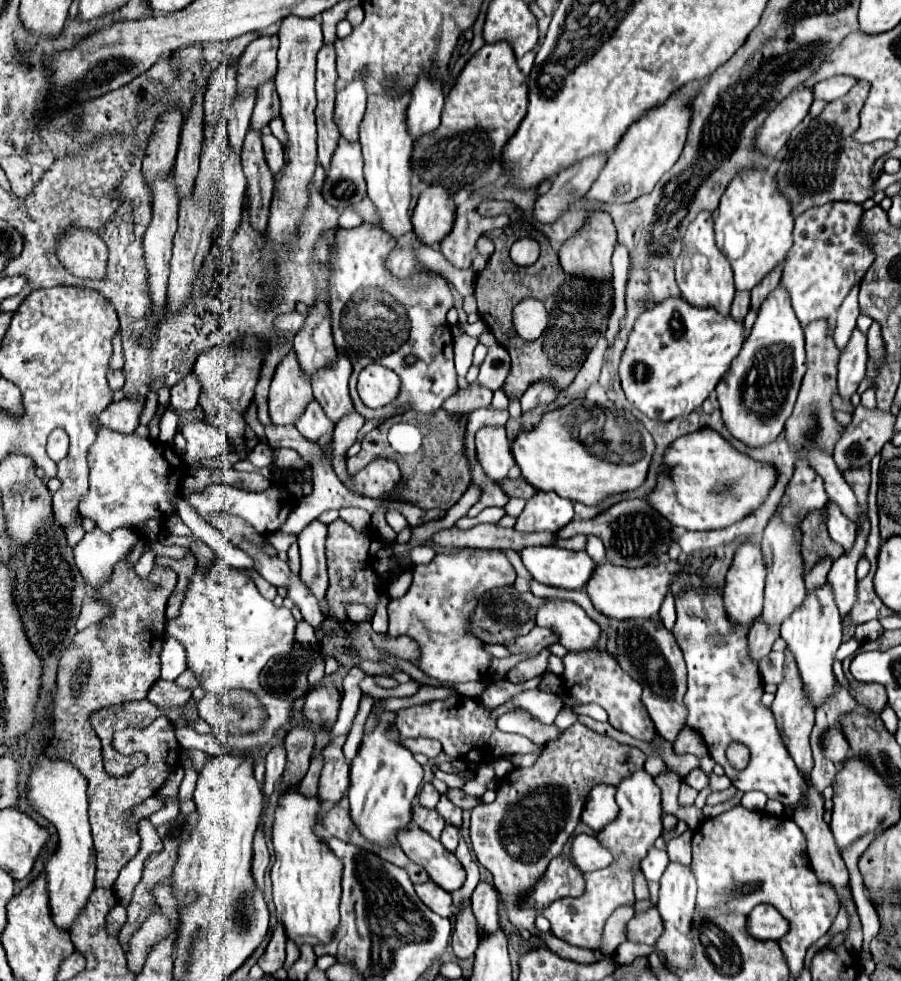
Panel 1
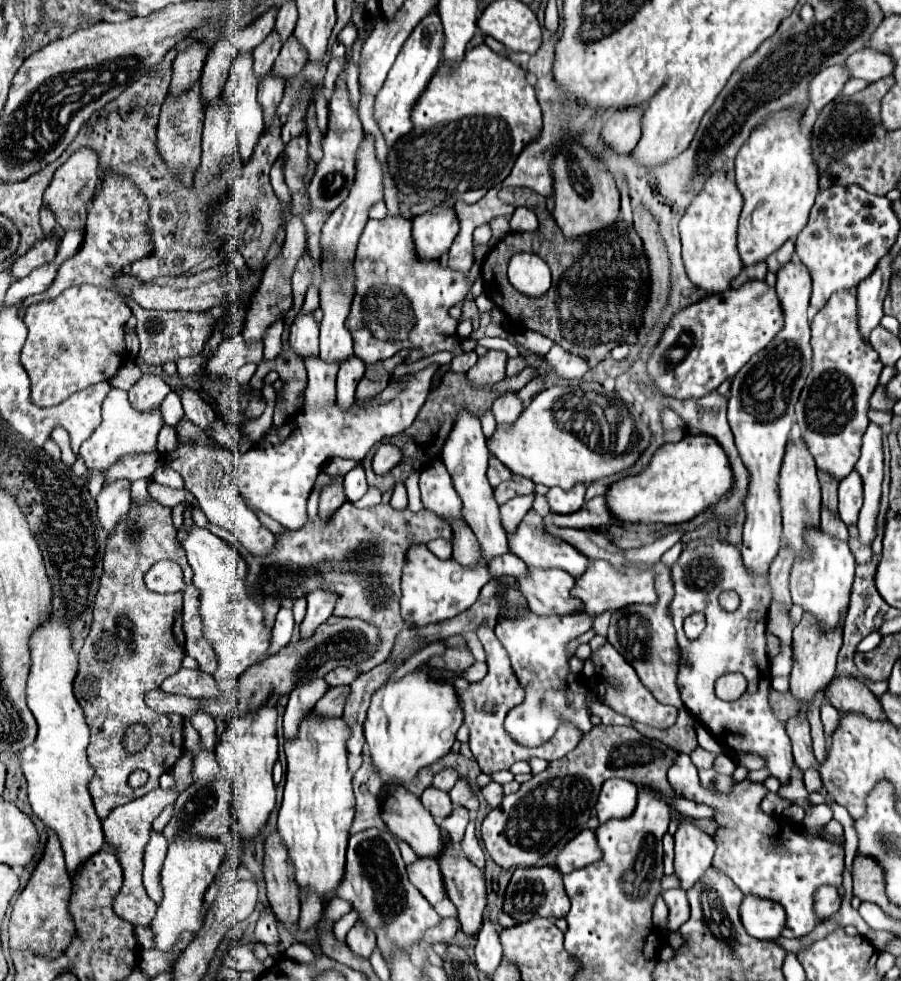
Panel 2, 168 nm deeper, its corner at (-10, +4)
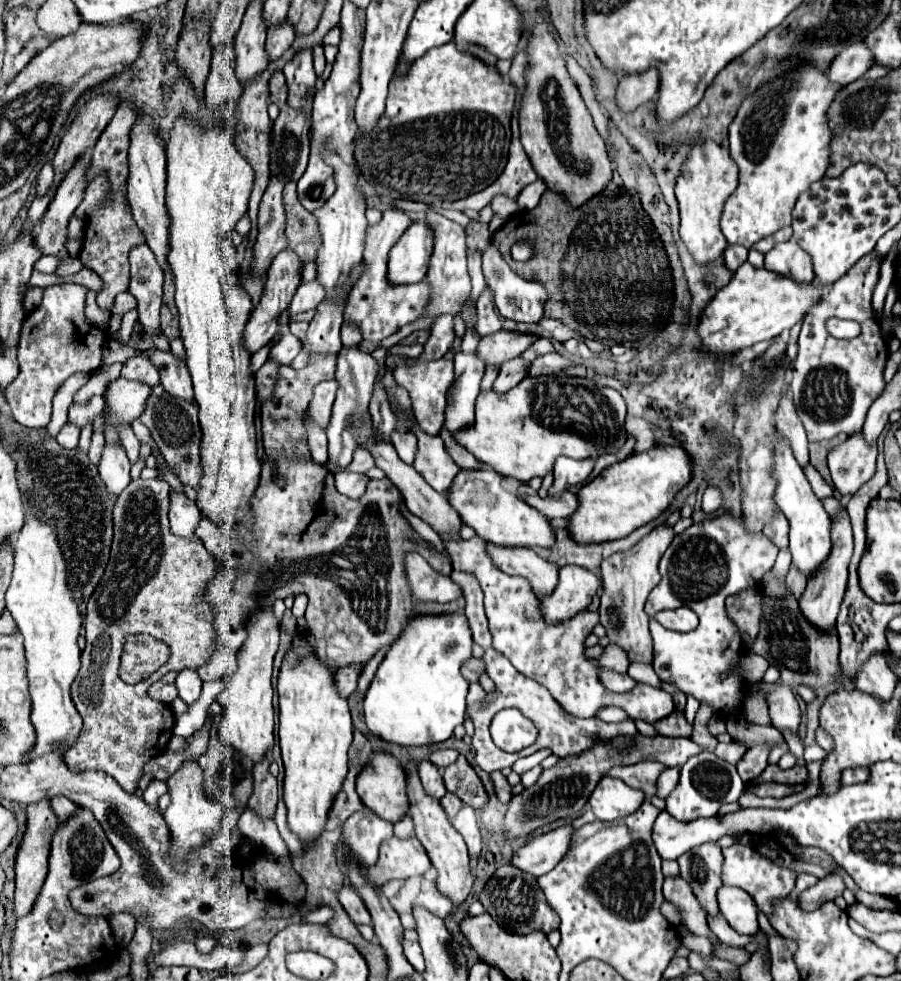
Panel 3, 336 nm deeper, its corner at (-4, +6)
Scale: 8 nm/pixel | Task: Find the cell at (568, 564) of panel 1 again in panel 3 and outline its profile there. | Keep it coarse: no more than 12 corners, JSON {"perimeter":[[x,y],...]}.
{"perimeter":[[461,469],[447,499],[489,543],[549,549],[547,519],[493,469]]}

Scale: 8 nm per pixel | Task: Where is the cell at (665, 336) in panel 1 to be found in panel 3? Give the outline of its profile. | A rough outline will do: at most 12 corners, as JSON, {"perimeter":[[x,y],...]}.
{"perimeter":[[743,263],[705,307],[705,349],[735,353],[799,323],[821,301]]}

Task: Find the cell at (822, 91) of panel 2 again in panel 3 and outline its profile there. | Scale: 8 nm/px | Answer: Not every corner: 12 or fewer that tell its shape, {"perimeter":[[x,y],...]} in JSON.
{"perimeter":[[865,41],[845,47],[827,75],[849,85],[873,67]]}

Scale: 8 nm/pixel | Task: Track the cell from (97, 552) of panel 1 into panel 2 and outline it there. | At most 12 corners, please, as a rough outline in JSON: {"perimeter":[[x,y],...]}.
{"perimeter":[[127,479],[101,489],[97,515],[103,531],[111,535],[129,513]]}

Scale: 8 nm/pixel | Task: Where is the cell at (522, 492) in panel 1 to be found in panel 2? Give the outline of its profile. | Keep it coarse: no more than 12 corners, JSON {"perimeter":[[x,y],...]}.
{"perimeter":[[495,457],[489,459],[487,479],[491,487],[513,481],[513,475]]}

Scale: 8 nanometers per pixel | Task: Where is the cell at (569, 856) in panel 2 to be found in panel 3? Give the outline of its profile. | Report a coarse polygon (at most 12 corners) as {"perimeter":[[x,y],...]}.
{"perimeter":[[573,827],[533,837],[513,853],[513,867],[549,873],[569,851]]}

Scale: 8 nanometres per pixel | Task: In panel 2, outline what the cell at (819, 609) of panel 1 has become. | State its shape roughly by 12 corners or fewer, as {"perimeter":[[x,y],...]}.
{"perimeter":[[809,531],[791,597],[823,633],[845,623],[857,563],[847,543]]}

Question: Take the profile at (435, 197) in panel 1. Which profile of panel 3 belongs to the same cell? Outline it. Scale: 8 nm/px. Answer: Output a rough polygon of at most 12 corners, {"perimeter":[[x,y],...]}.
{"perimeter":[[425,223],[389,251],[391,285],[425,279],[433,233]]}

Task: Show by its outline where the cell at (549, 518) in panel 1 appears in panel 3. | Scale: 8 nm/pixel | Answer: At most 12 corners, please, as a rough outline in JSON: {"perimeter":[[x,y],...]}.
{"perimeter":[[557,457],[551,495],[583,483],[593,471],[593,459]]}

